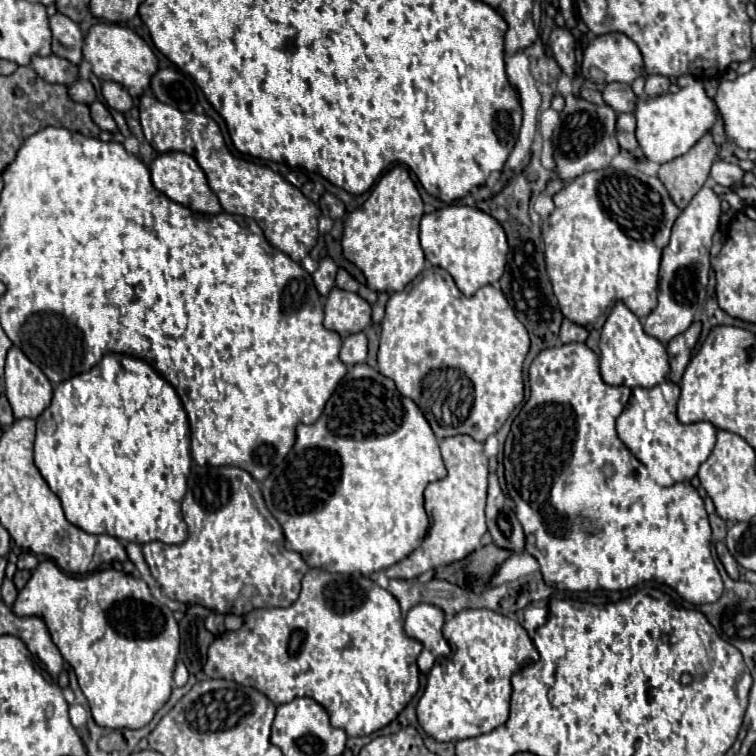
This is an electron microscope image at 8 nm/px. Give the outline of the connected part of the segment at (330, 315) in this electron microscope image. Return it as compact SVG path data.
M333 287L325 299L325 327L339 333L341 339L361 333L371 325L371 305L357 293Z

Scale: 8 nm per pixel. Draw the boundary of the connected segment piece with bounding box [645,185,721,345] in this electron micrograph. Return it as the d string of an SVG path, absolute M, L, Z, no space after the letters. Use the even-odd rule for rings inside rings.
M701 187L691 203L681 211L673 225L671 241L663 249L661 271L659 271L659 305L645 319L645 333L657 337L667 345L673 337L687 331L693 323L693 317L705 301L705 287L709 277L709 249L713 233L719 229L721 219L721 197L711 187Z

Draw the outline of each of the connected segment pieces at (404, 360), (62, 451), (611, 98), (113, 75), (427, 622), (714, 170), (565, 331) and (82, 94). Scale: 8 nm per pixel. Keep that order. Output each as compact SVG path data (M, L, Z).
M429 267L411 285L407 285L405 291L393 293L389 297L387 309L385 309L385 317L383 317L380 327L379 355L377 355L379 373L389 377L397 385L401 395L405 395L405 397L409 397L409 399L413 399L417 403L417 407L423 411L423 415L429 421L429 425L431 425L433 433L437 435L437 439L445 439L445 437L453 437L453 435L471 435L475 441L485 441L489 435L495 435L503 427L503 423L513 413L513 409L525 399L525 391L523 391L523 361L525 361L525 357L529 353L529 333L527 333L525 325L515 317L515 313L509 307L507 299L503 297L501 289L485 285L473 297L465 297L457 289L453 277L445 269Z
M107 353L91 371L57 385L49 409L37 419L35 465L61 499L67 521L75 527L93 535L111 535L123 543L183 543L187 525L181 515L181 501L191 471L189 443L187 413L169 381L147 361Z
M609 83L603 91L603 99L609 107L613 107L617 113L633 113L635 111L635 103L637 103L637 95L633 93L631 87L623 85L623 83Z
M97 23L87 31L83 59L91 63L95 77L101 81L115 81L125 85L133 97L139 97L149 87L149 77L153 77L157 71L157 57L151 47L135 31L117 23Z
M419 603L407 613L405 633L411 639L423 643L421 659L431 659L431 657L439 659L443 655L449 655L449 643L441 633L443 625L445 625L445 613L435 605Z
M715 161L713 167L711 167L711 179L719 185L725 185L725 187L731 187L731 185L737 185L743 181L743 175L745 171L735 165L735 163L729 163L729 161Z
M563 319L563 325L561 325L561 341L563 343L573 343L573 341L585 341L587 339L587 329L585 327L579 327L575 323L571 323L569 319Z
M75 81L71 87L69 87L69 93L75 101L81 101L81 103L87 103L91 105L95 101L95 89L89 81Z

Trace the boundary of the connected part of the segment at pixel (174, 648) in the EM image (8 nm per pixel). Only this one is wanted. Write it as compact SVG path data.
M43 561L33 571L29 583L19 591L13 613L17 613L17 617L41 617L47 623L53 643L77 675L97 725L109 729L141 729L169 701L181 643L179 625L173 611L151 595L143 579L115 569L103 569L87 577L71 577L53 561Z

